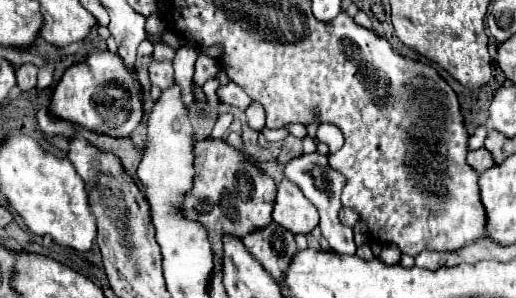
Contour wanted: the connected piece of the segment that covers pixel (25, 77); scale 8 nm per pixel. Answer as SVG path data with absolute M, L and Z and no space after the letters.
M23 64L21 68L17 68L17 86L21 88L21 92L29 92L31 88L35 88L35 84L37 84L37 66Z

